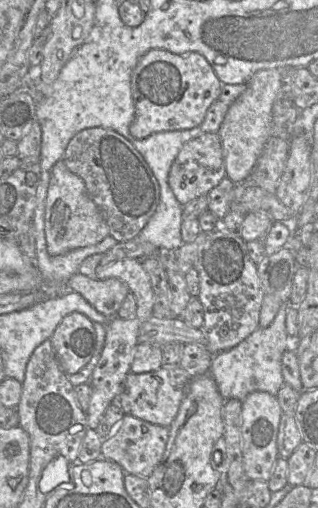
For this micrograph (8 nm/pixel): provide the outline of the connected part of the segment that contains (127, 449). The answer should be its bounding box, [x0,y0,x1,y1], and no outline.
[101,414,168,478]

